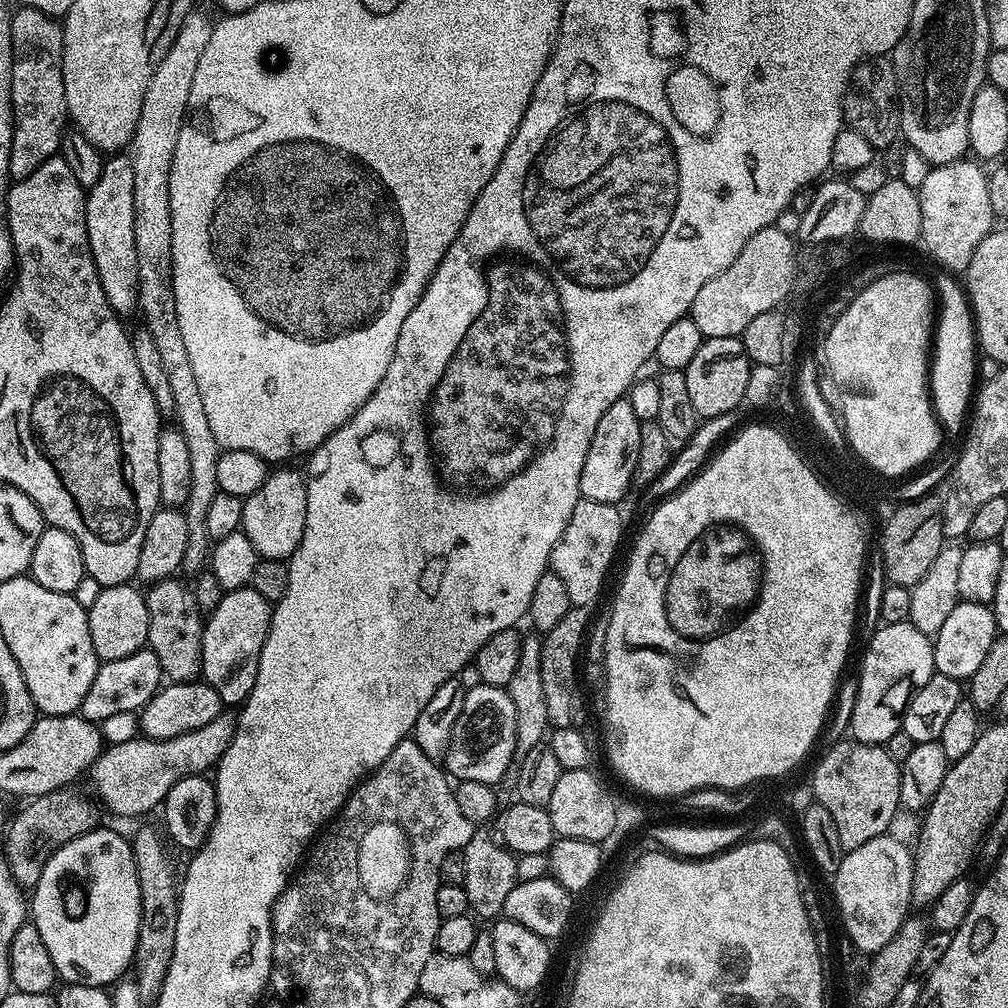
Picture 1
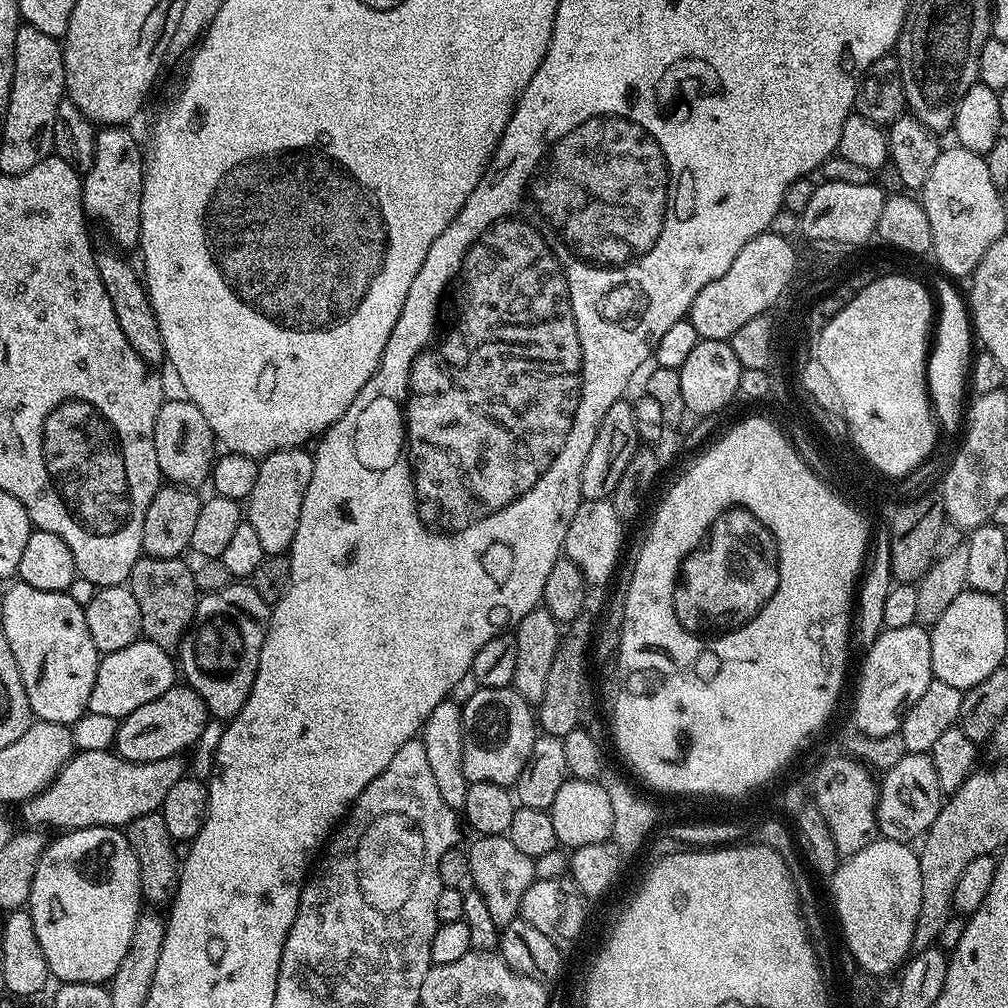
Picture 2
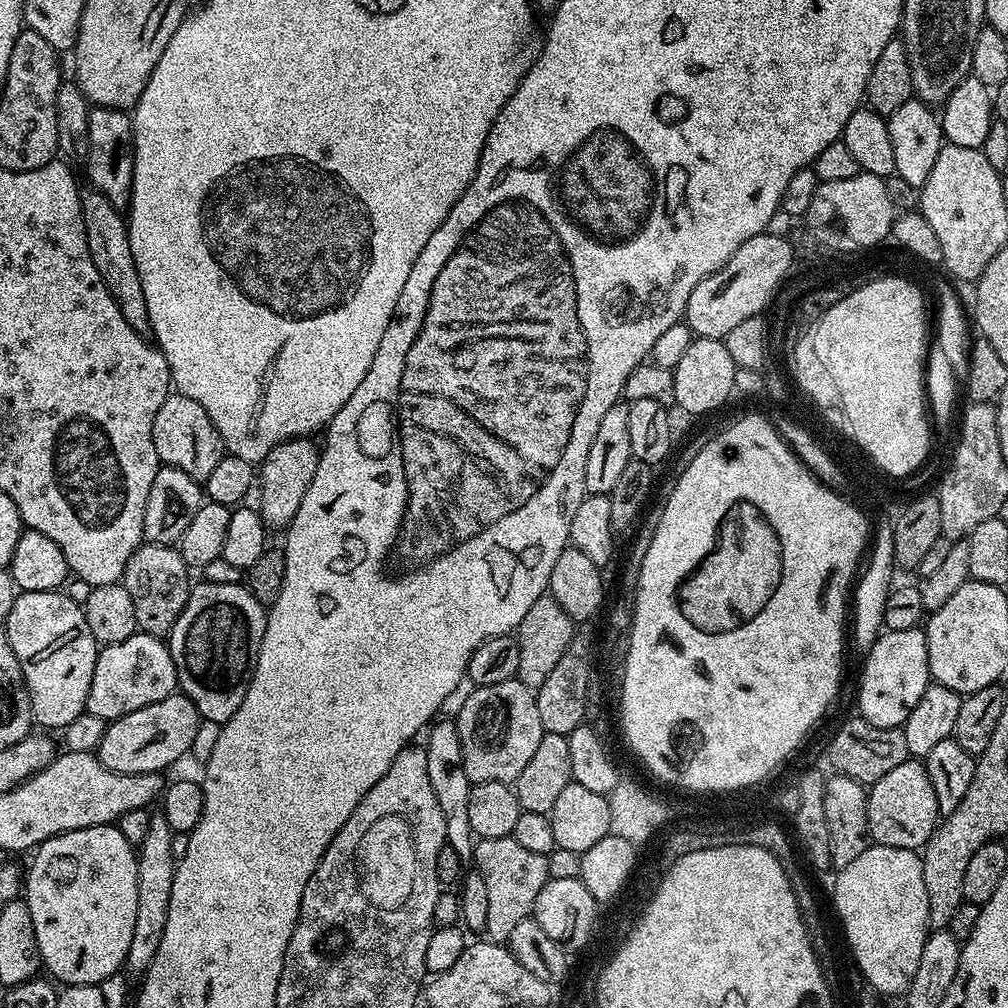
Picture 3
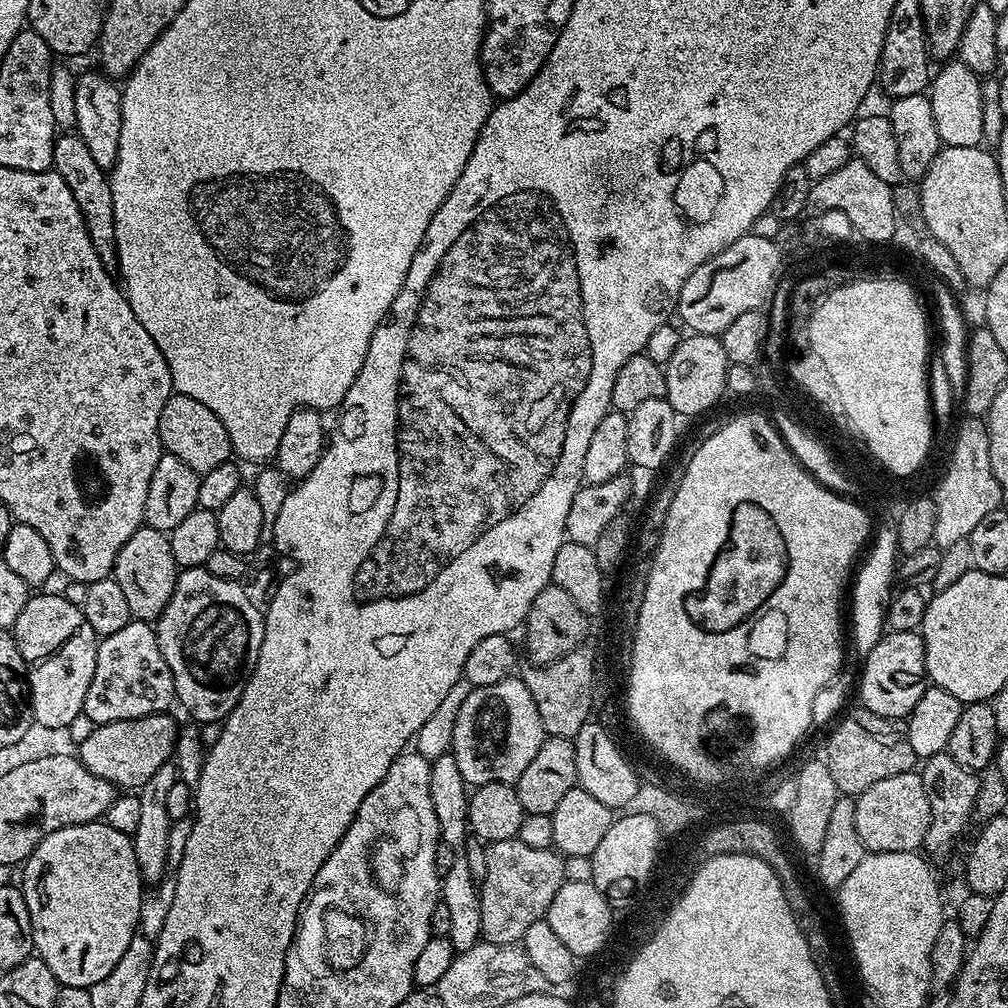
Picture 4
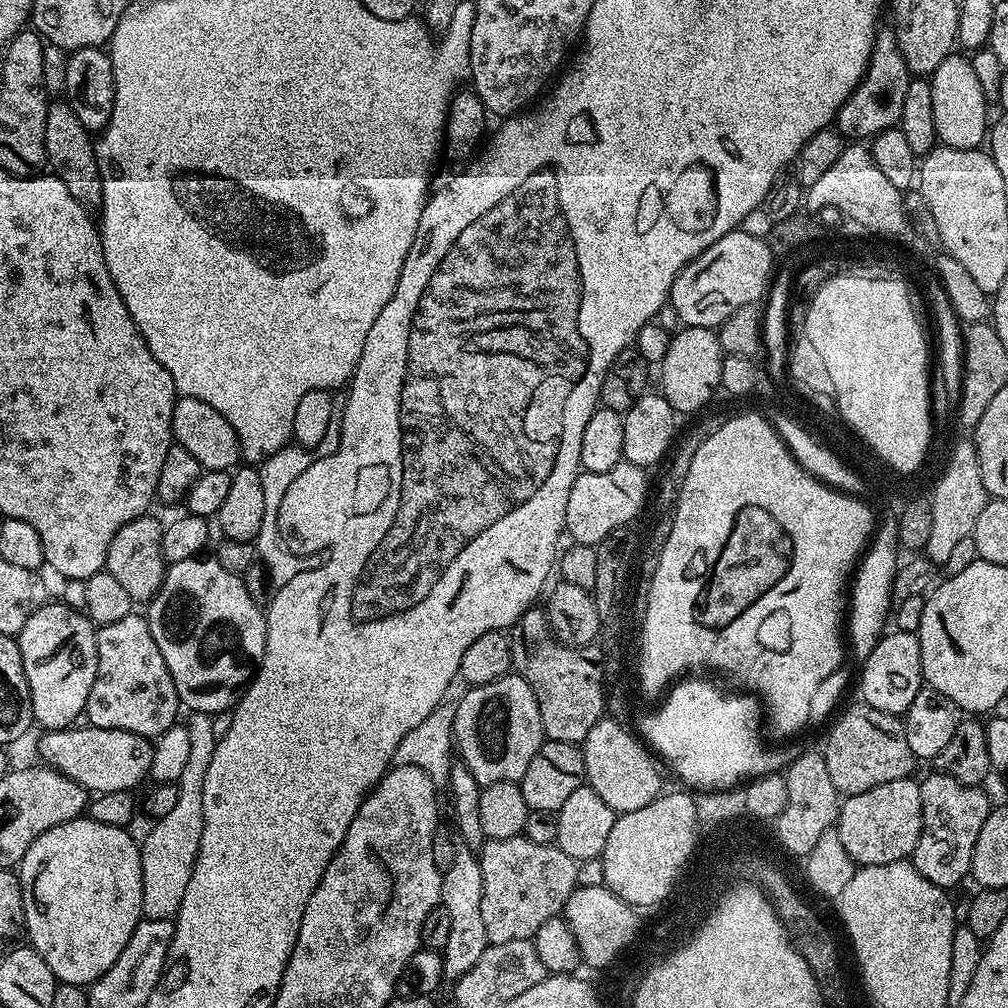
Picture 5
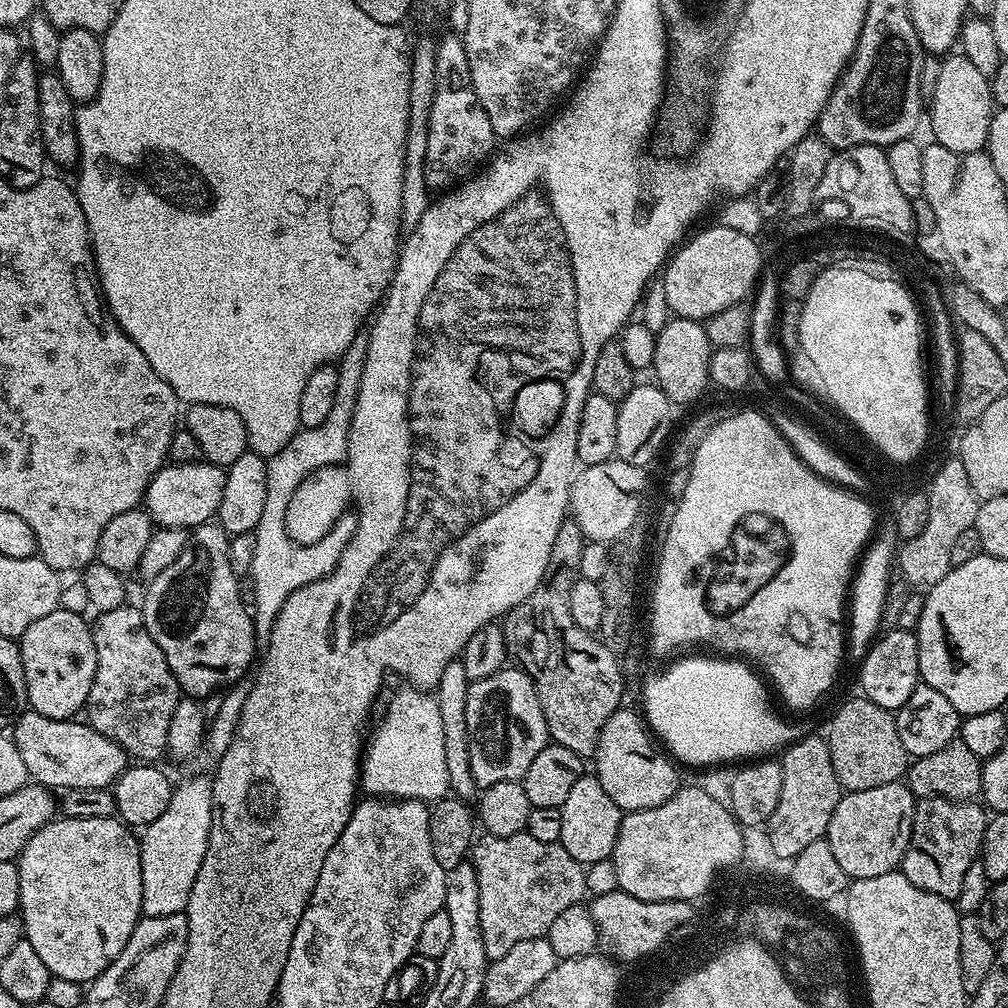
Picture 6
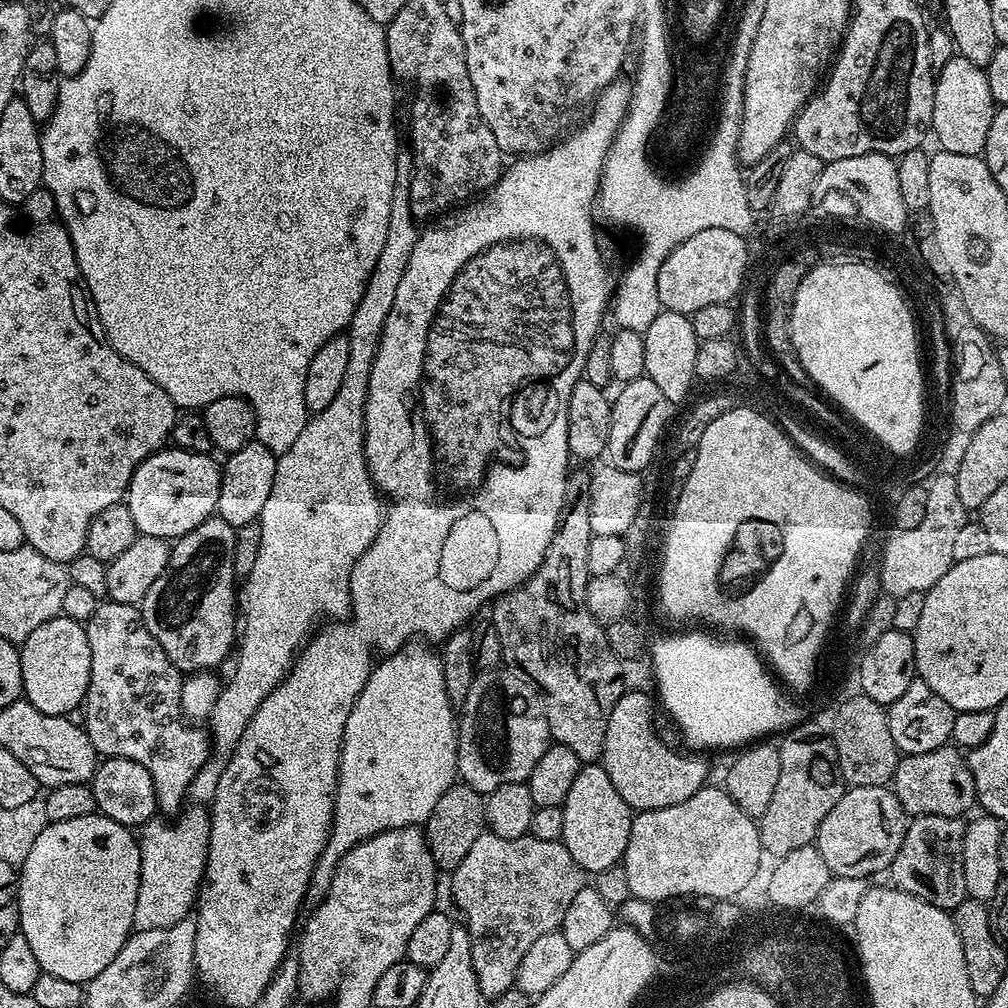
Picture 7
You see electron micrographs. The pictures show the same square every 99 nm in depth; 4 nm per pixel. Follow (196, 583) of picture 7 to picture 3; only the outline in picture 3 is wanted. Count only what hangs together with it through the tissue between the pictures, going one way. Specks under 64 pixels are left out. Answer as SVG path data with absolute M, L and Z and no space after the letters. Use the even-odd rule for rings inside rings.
M243 583L191 585L188 601L166 637L168 652L176 667L179 691L194 702L201 721L223 726L242 706L258 650L266 634L268 613Z

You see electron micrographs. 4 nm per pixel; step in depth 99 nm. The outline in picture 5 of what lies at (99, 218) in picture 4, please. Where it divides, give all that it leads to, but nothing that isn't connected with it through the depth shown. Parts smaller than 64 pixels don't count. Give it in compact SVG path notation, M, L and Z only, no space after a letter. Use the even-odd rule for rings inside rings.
M56 98L49 103L46 110L46 164L49 169L54 170L54 175L70 190L70 195L79 204L89 210L100 207L100 171L96 161L96 145L93 133L78 122L74 110L70 110L67 99Z

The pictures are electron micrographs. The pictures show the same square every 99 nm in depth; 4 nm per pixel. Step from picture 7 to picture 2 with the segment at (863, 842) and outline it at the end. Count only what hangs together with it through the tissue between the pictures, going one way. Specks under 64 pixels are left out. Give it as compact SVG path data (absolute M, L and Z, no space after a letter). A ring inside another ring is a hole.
M909 752L894 767L883 773L878 784L876 798L876 822L883 839L897 840L903 844L923 837L928 827L938 818L942 793L938 786L938 770L934 768L931 755Z

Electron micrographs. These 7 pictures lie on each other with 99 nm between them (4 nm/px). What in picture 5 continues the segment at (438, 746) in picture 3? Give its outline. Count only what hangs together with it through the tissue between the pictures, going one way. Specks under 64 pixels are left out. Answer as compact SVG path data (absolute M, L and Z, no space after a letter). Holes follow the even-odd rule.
M463 842L457 843L454 854L454 866L440 877L440 903L450 913L450 935L442 950L444 958L444 979L455 982L482 958L489 946L486 938L486 926L482 919L482 870L480 861Z

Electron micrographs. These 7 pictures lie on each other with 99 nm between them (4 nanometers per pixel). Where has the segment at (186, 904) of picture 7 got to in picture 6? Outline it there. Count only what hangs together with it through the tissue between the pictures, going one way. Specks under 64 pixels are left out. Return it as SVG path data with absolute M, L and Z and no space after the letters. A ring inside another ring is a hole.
M207 775L204 776L178 782L172 789L165 813L139 833L142 858L140 910L145 916L174 915L188 907L190 890L194 890L194 878L198 878L202 858L206 858L206 846L210 846L212 781Z

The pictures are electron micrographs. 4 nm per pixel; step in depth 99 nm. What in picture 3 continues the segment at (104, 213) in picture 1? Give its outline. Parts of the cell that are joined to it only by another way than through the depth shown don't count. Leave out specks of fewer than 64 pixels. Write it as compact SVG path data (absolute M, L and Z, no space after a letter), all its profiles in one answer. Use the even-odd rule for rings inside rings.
M123 108L88 109L88 180L93 189L101 192L112 205L124 210L132 197L134 154L132 153L132 117Z

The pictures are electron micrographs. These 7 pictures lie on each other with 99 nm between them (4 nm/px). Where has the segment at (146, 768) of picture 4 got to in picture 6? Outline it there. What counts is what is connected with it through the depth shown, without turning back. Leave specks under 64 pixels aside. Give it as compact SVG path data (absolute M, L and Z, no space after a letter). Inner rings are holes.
M26 710L11 729L10 735L26 762L29 777L37 785L49 790L67 790L69 788L105 788L111 789L117 778L129 767L128 753L118 746L106 734L98 734L91 724L79 719L55 720L46 718L37 712Z

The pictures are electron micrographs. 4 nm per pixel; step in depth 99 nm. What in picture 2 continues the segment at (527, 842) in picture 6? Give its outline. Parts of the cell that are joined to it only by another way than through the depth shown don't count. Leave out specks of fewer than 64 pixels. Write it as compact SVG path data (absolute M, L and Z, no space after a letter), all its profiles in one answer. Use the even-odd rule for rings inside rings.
M507 835L480 836L472 845L467 845L466 851L470 858L471 887L486 900L486 907L494 922L503 926L517 919L522 894L526 894L526 890L530 890L530 886L536 881L533 857L518 851Z

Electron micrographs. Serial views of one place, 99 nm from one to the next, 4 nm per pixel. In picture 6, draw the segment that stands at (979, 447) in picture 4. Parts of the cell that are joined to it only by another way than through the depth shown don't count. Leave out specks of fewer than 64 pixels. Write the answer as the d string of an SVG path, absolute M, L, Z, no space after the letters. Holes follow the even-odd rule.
M962 462L948 464L943 471L937 472L931 484L927 485L927 490L929 510L926 530L922 530L918 538L910 538L901 544L898 549L899 575L912 586L934 585L953 568L954 565L950 562L950 545L958 539L962 530L975 525L981 505L976 491L970 486L970 478L966 478L966 466L962 466Z

